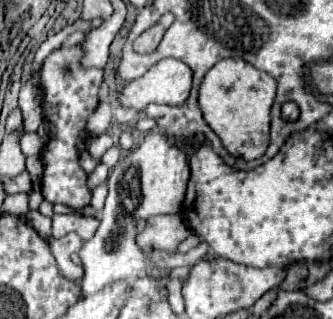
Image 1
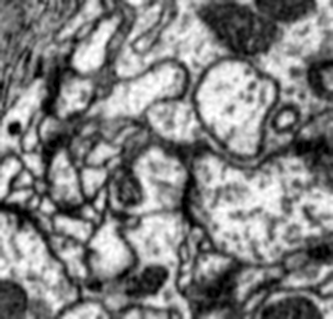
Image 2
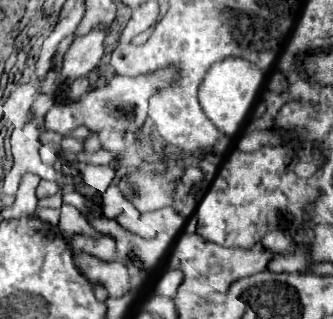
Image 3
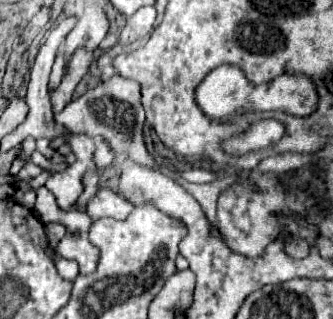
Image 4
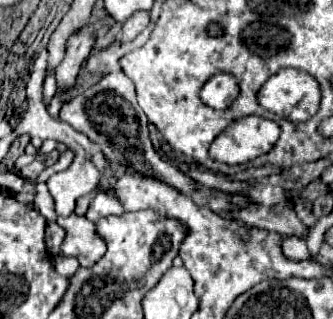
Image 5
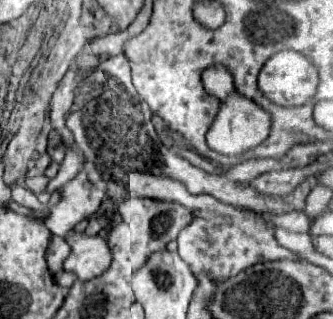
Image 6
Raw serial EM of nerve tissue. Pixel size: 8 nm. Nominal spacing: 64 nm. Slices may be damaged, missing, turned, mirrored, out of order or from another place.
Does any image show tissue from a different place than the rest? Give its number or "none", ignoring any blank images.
none

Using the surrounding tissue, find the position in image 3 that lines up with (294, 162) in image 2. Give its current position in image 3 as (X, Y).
(270, 147)

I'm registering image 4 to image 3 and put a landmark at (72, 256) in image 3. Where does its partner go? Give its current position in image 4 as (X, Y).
(48, 241)

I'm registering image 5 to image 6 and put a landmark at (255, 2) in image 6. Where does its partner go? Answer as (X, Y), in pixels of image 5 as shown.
(257, 16)

